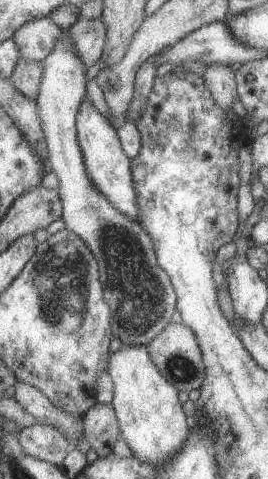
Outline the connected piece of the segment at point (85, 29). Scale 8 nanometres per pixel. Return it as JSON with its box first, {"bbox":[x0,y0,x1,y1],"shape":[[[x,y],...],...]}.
{"bbox":[69,17,109,67],"shape":[[[105,17],[98,19],[82,19],[77,26],[71,29],[69,39],[77,43],[77,53],[85,59],[89,67],[102,61],[109,43],[109,27],[105,23]]]}

